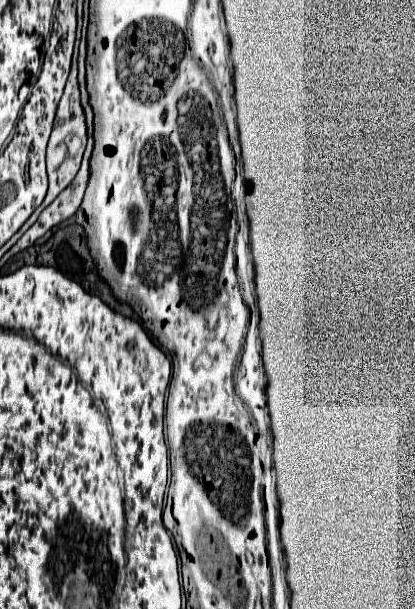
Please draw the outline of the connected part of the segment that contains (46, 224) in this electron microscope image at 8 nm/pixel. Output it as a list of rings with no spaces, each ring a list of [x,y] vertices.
[[[87,145],[85,155],[83,155],[83,163],[79,173],[75,175],[75,179],[71,181],[71,185],[63,190],[56,199],[45,207],[41,213],[45,213],[45,221],[41,221],[41,225],[37,225],[37,221],[27,229],[27,233],[37,233],[37,239],[41,235],[45,235],[51,227],[59,225],[61,221],[69,219],[81,205],[83,193],[85,193],[85,185],[87,185],[87,177],[89,177],[89,157],[91,157],[91,145]]]

